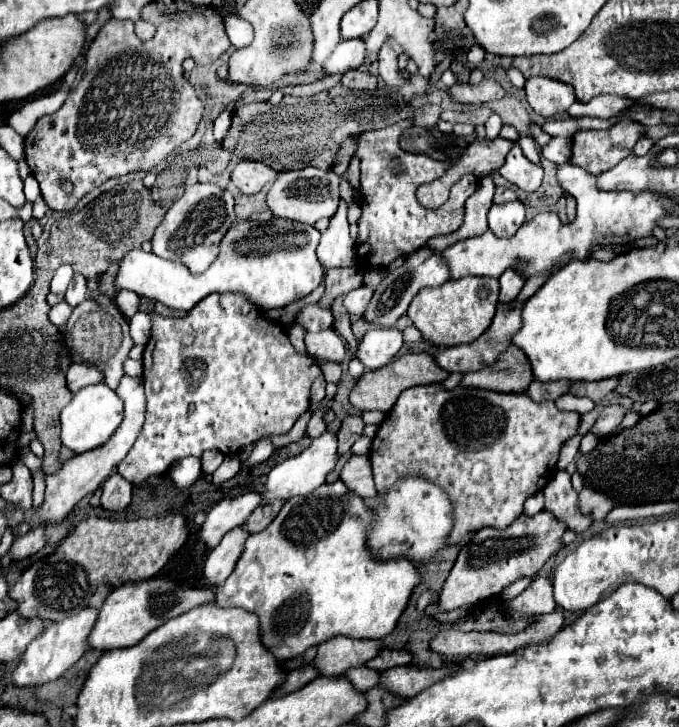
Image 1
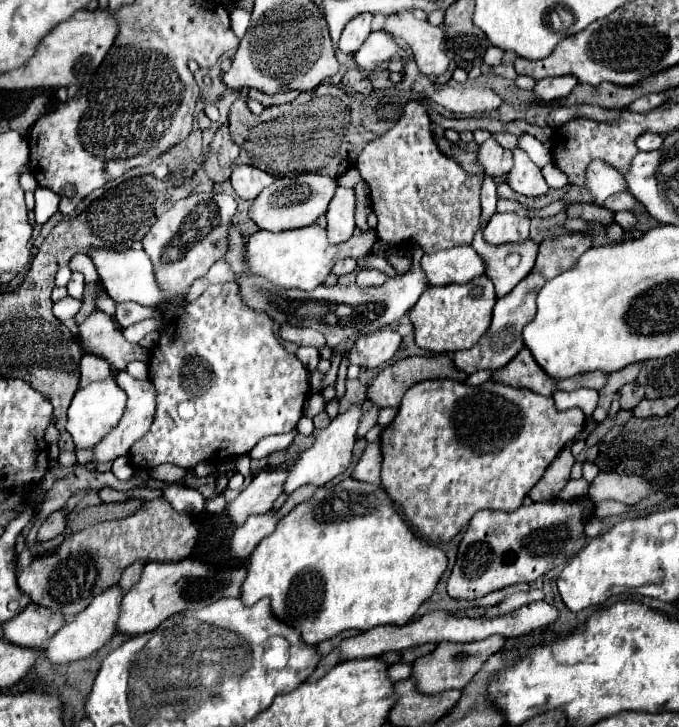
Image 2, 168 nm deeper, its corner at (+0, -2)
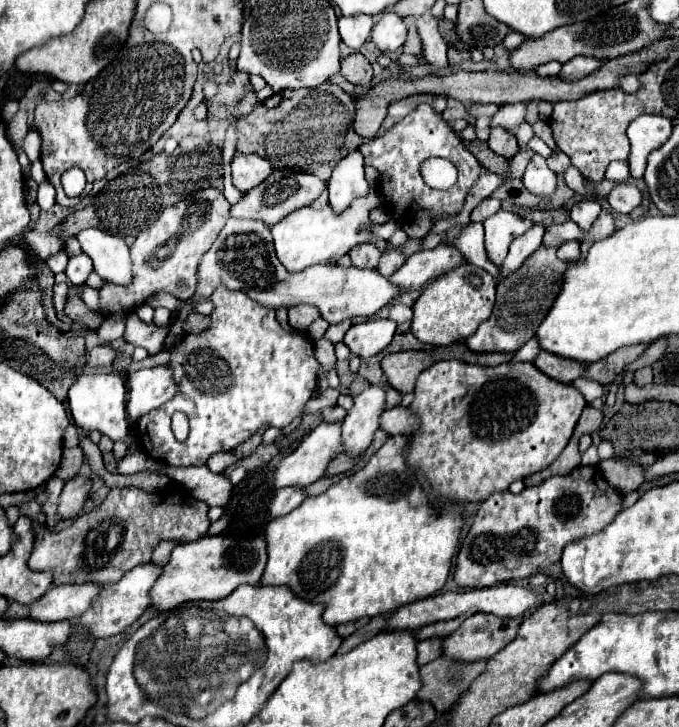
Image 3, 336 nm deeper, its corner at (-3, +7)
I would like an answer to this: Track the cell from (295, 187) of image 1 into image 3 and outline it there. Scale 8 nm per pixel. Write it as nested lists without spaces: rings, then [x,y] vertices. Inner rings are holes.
[[[275,170],[265,182],[261,182],[253,190],[245,192],[243,198],[231,206],[231,216],[243,218],[243,220],[261,220],[267,226],[273,226],[279,220],[283,220],[291,210],[297,210],[301,206],[309,206],[325,190],[325,186],[327,186],[327,182],[317,178],[315,174]]]

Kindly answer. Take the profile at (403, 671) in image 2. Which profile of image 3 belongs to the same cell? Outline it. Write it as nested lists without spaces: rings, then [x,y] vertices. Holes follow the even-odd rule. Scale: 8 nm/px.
[[[429,638],[429,640],[419,642],[419,648],[417,648],[419,650],[419,658],[417,658],[419,666],[437,660],[441,656],[441,652],[443,652],[441,646],[443,646],[443,638]]]

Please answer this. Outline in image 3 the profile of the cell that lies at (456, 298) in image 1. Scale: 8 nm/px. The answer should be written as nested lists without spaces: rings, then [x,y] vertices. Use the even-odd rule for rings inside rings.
[[[463,264],[447,274],[441,274],[437,280],[423,288],[421,296],[413,306],[413,336],[419,342],[433,346],[447,346],[467,340],[479,328],[479,324],[491,316],[495,304],[495,286],[495,278],[473,264]]]

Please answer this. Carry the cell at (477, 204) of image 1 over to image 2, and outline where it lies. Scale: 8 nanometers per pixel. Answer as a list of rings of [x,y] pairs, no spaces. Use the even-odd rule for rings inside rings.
[[[480,221],[480,227],[474,235],[472,247],[482,253],[488,261],[486,275],[496,285],[496,295],[504,297],[510,293],[534,267],[534,259],[538,253],[538,245],[528,239],[522,243],[504,243],[504,245],[490,245],[484,241],[484,227],[488,221]]]

